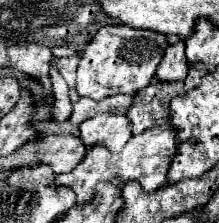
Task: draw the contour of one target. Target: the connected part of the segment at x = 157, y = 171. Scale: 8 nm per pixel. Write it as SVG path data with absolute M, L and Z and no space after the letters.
M160 123L140 135L132 135L130 141L126 143L126 147L112 155L108 153L104 147L92 147L86 149L84 159L78 163L76 169L72 169L68 175L64 175L64 185L58 187L68 187L76 193L76 203L86 203L94 199L96 193L96 185L98 183L126 183L126 181L138 181L144 191L152 193L158 187L162 187L166 183L166 171L168 171L168 163L172 161L172 155L176 153L176 135L170 127L170 123Z

